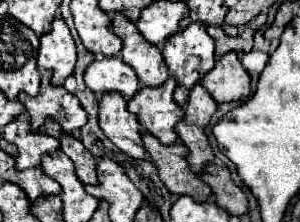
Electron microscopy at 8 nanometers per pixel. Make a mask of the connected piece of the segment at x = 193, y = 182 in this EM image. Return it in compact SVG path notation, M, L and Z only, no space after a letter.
M141 130L141 140L145 152L151 156L151 162L159 172L161 182L171 194L185 194L195 202L207 202L211 198L211 188L189 170L187 148L182 143L163 145L147 130Z

